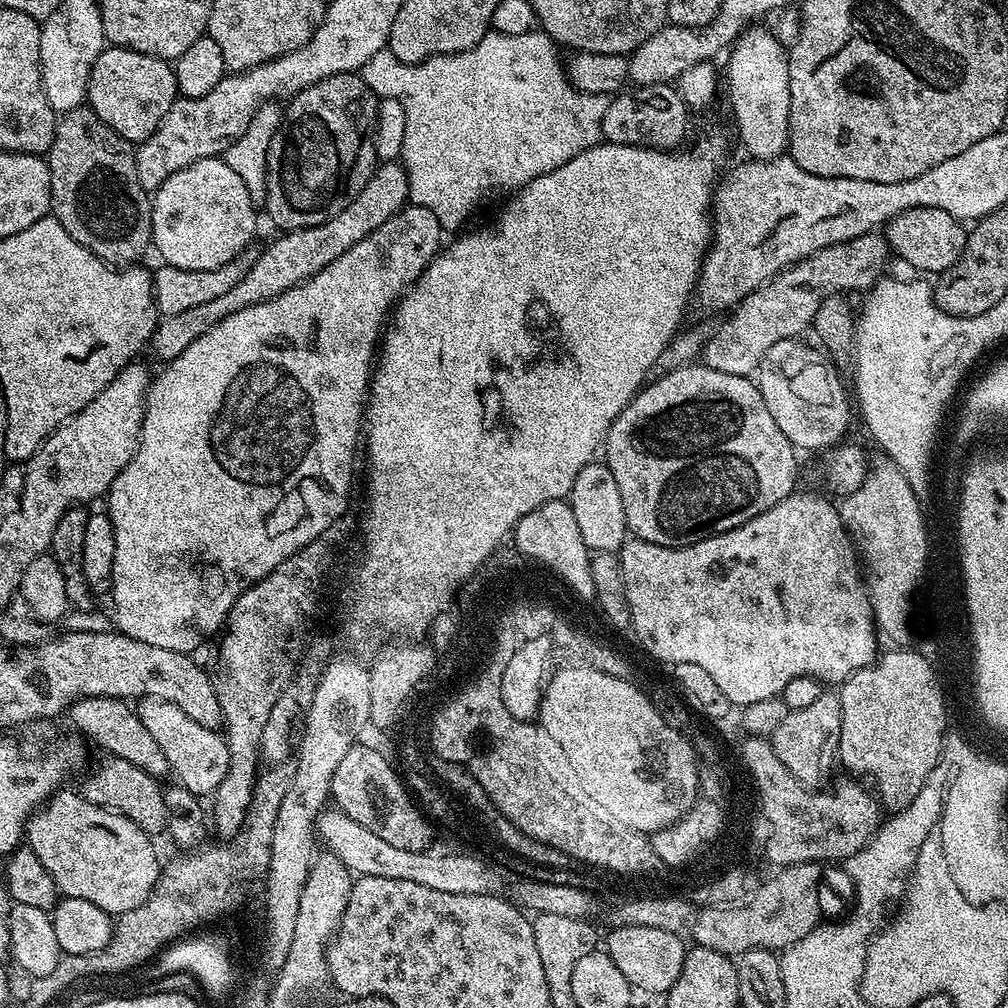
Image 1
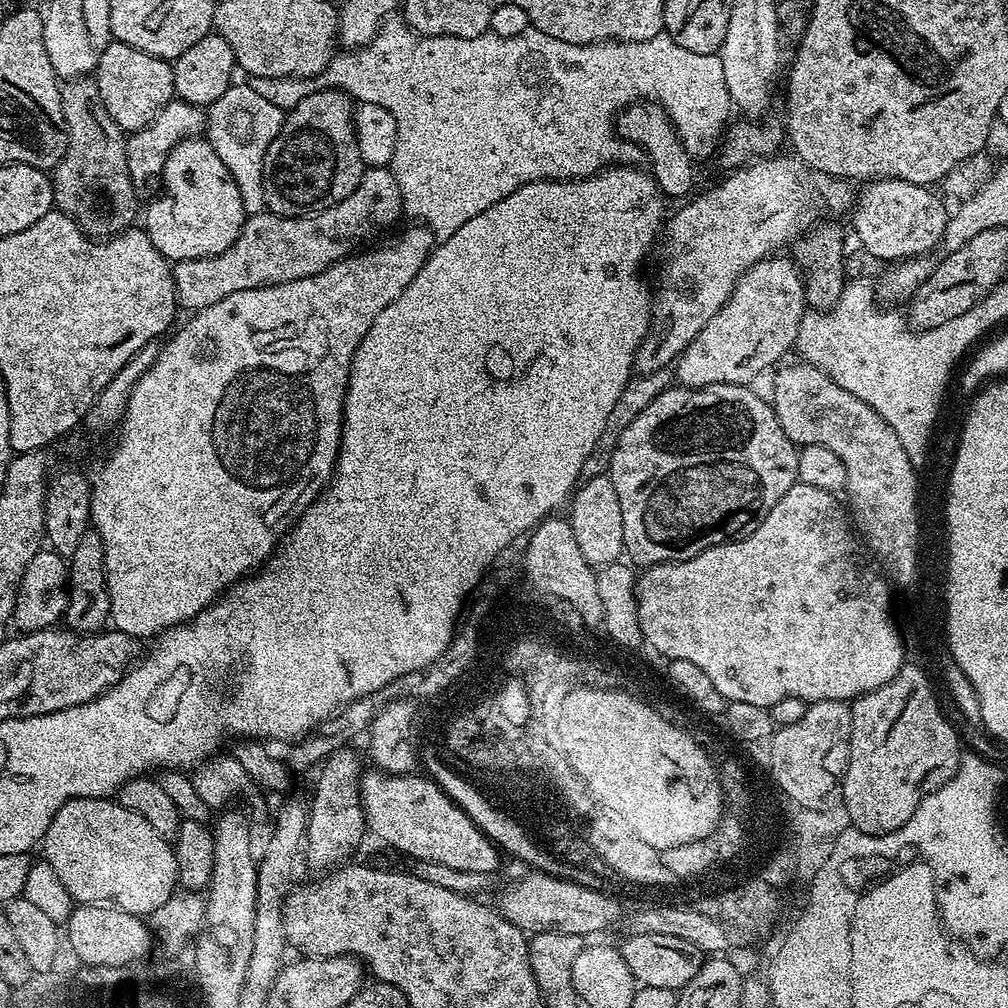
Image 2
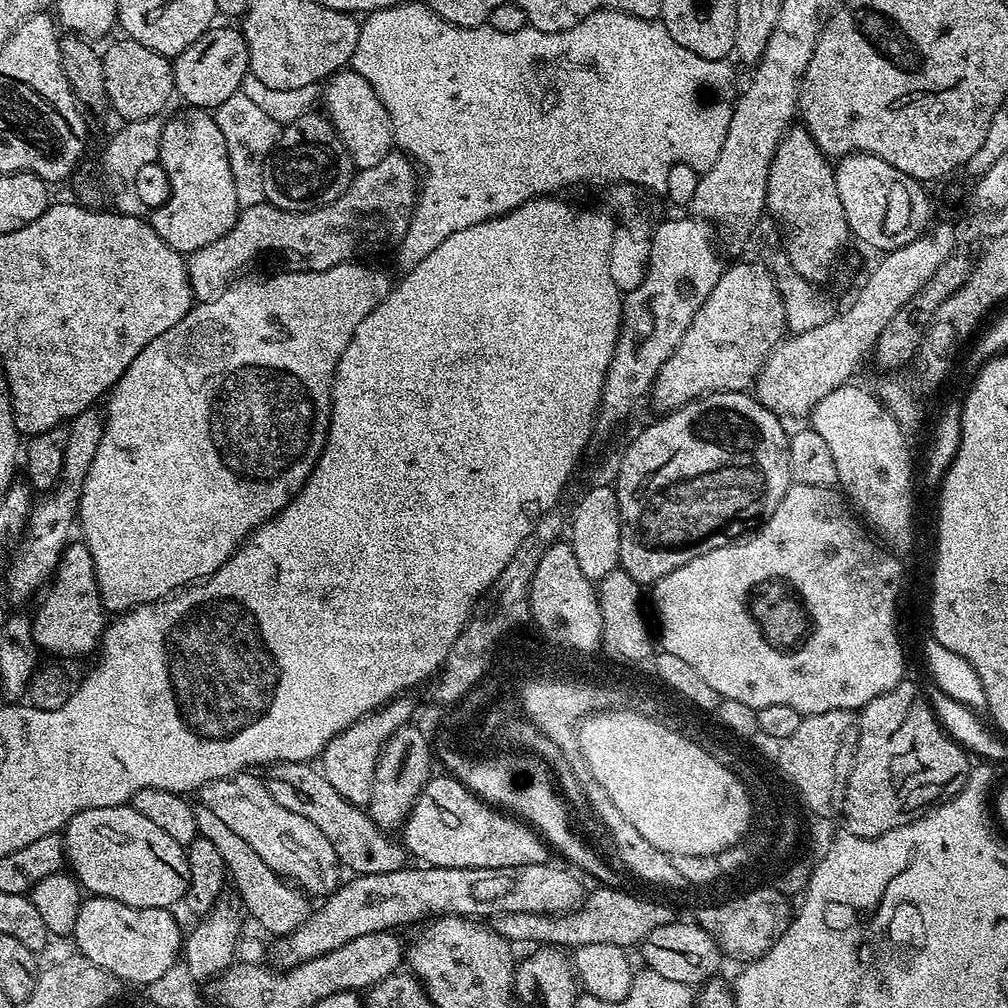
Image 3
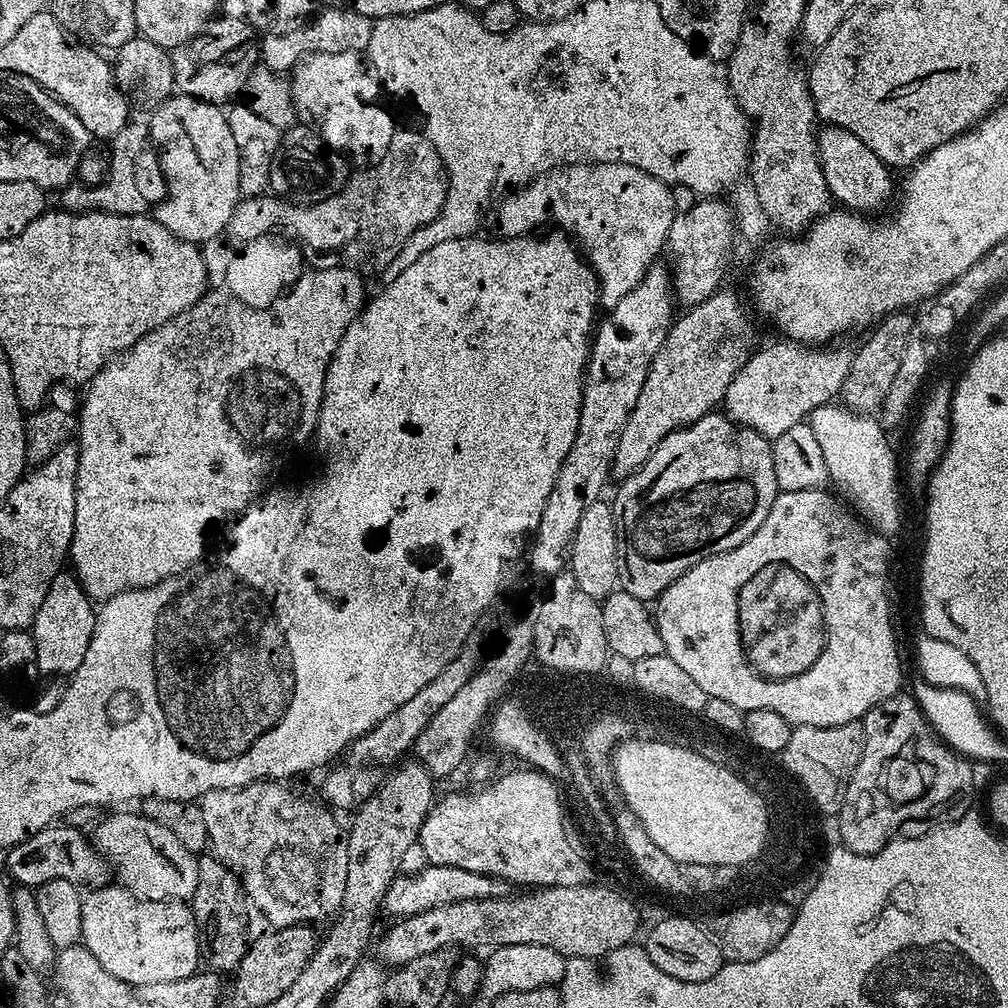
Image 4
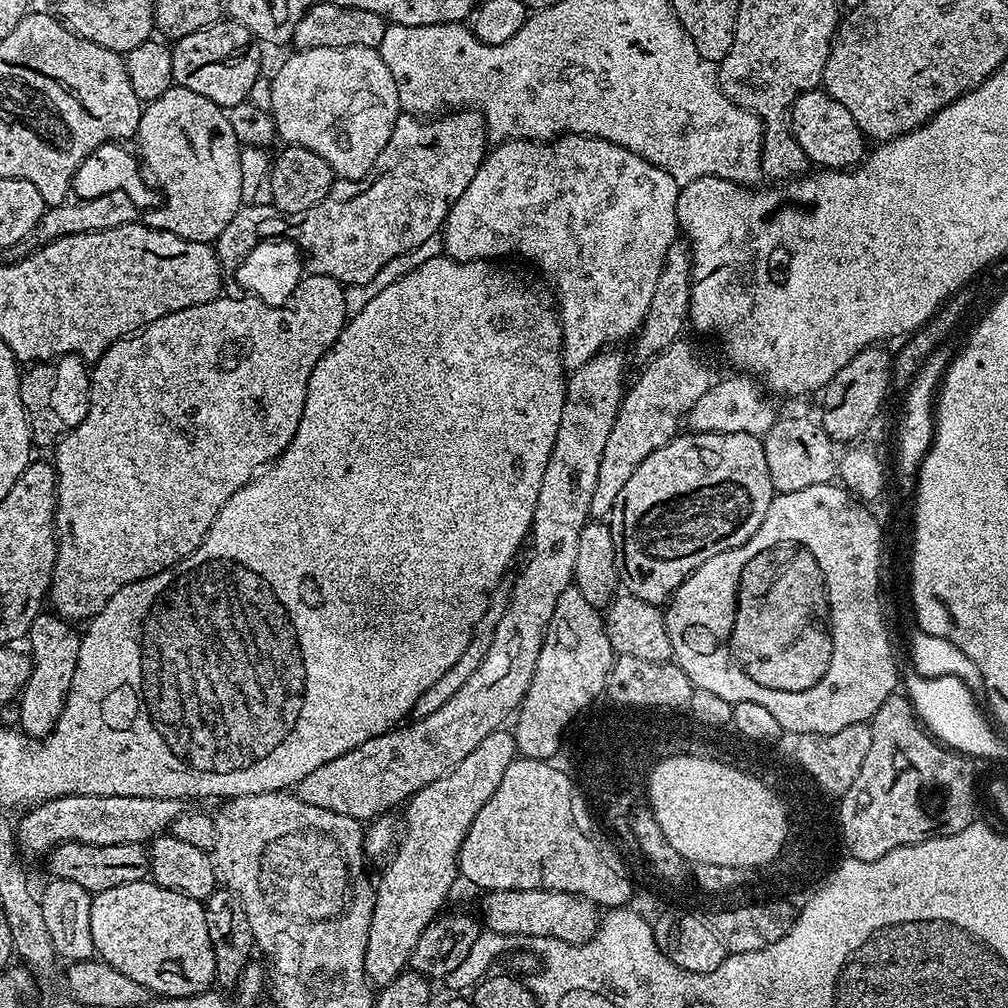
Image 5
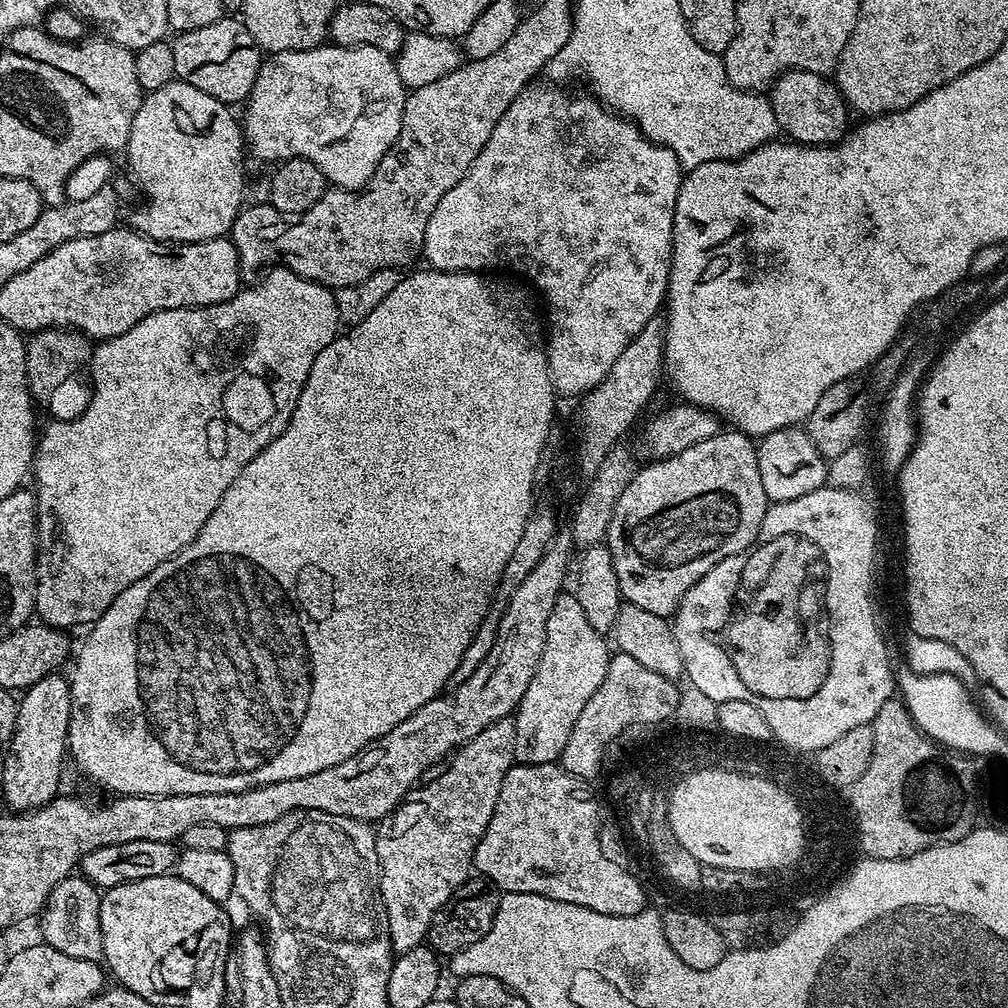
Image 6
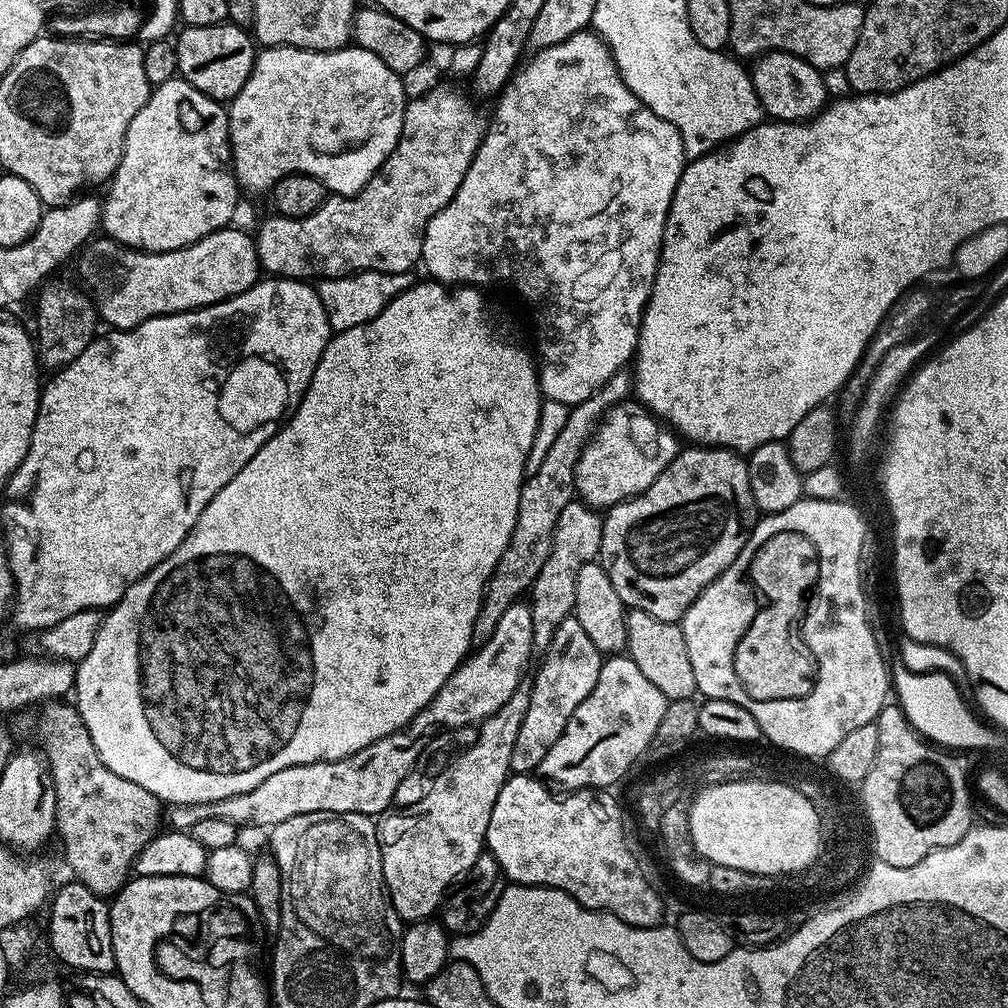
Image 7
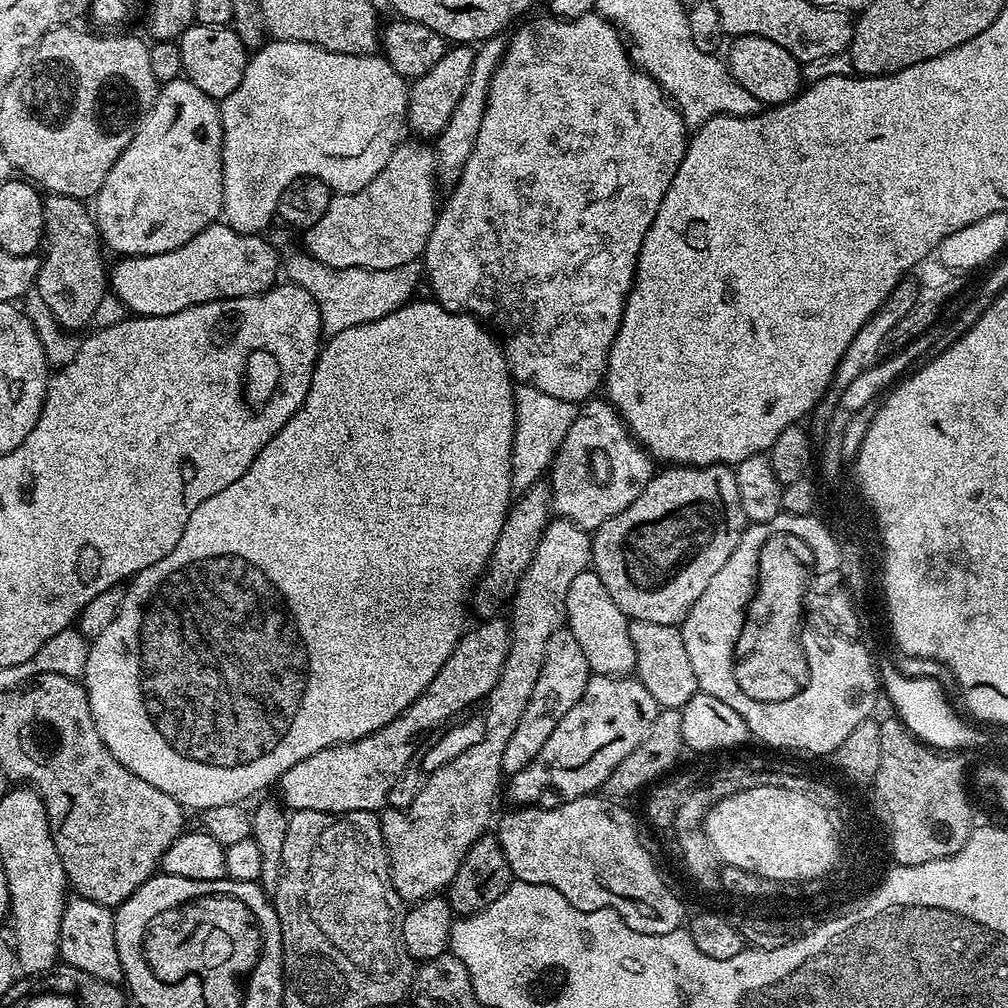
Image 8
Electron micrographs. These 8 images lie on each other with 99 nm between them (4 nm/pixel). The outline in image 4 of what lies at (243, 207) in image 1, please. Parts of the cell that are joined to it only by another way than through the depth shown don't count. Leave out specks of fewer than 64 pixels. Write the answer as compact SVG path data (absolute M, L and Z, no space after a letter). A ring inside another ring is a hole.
M173 94L151 116L150 140L158 149L168 184L167 199L154 208L156 221L178 239L197 246L217 239L227 229L242 199L238 186L238 146L234 134L230 134L225 109L193 96Z

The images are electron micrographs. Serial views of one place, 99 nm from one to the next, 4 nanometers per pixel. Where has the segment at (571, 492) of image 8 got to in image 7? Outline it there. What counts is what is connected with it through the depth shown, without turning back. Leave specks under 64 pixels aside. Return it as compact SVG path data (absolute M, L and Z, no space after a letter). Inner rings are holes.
M629 398L604 413L576 463L576 496L597 510L607 510L642 494L682 451L677 433Z

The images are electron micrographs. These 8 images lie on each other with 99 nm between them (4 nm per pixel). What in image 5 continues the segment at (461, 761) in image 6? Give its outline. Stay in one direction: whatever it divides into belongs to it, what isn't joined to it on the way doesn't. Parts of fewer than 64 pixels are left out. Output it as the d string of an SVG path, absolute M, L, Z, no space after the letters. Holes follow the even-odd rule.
M497 730L486 734L486 738L482 738L482 742L478 742L478 746L474 746L474 750L470 750L470 755L462 758L462 762L458 762L458 766L454 766L454 770L450 770L446 778L438 778L438 782L430 782L407 801L403 809L404 820L402 816L402 839L397 843L396 851L387 861L388 869L385 870L384 877L381 878L380 884L378 880L374 888L376 905L364 959L364 973L368 975L373 985L388 984L409 967L412 951L414 946L418 946L418 938L422 930L426 930L428 923L441 915L445 907L443 904L447 902L452 887L455 886L456 880L458 881L460 847L478 810L482 810L482 806L490 802L494 790L498 790L498 782L502 782L506 774L506 766L510 766L517 756L516 737L511 731Z

